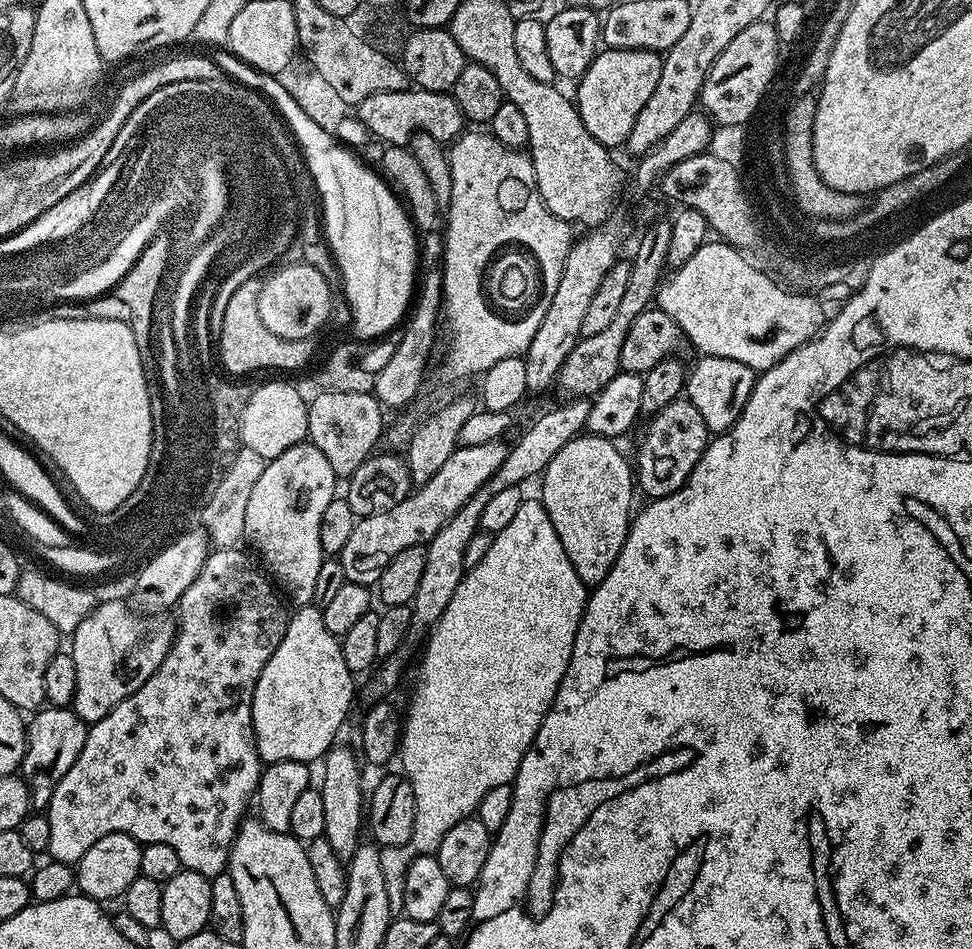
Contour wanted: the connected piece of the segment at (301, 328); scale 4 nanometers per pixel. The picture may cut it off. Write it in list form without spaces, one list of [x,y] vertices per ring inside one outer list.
[[[303,262],[279,268],[277,267],[265,279],[261,297],[258,298],[258,315],[263,325],[271,333],[278,334],[278,338],[307,340],[315,337],[317,335],[315,332],[320,327],[324,328],[330,318],[331,287],[318,270]]]

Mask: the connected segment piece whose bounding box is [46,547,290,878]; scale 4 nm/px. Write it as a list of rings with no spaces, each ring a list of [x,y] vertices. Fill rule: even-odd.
[[[239,547],[217,548],[209,551],[204,569],[198,574],[198,578],[194,578],[194,582],[190,582],[190,586],[182,594],[178,605],[178,613],[180,612],[178,631],[172,642],[172,649],[166,654],[162,666],[158,666],[158,670],[154,670],[154,674],[137,692],[130,694],[118,706],[114,706],[114,710],[110,710],[110,714],[106,714],[106,718],[102,718],[97,724],[89,727],[88,737],[82,746],[82,754],[78,754],[74,766],[70,766],[70,770],[66,770],[62,782],[58,782],[46,809],[46,815],[50,822],[50,846],[47,855],[51,859],[63,864],[75,865],[76,861],[82,858],[82,854],[86,854],[86,850],[90,850],[90,846],[94,846],[94,842],[98,842],[98,838],[106,838],[106,834],[121,832],[130,834],[130,838],[134,838],[142,846],[154,842],[163,842],[165,846],[174,846],[174,850],[178,850],[181,865],[187,871],[197,872],[211,878],[227,869],[232,843],[245,819],[244,811],[247,808],[249,811],[250,805],[253,803],[262,771],[262,761],[256,749],[256,735],[252,725],[254,690],[258,686],[258,678],[262,674],[266,662],[270,662],[270,654],[274,654],[274,650],[278,650],[278,642],[282,642],[282,634],[286,634],[290,615],[289,609],[284,609],[285,601],[282,599],[281,593],[274,587],[273,581],[263,571],[260,573],[256,569],[257,561],[251,555],[248,557],[246,553],[240,551]]]

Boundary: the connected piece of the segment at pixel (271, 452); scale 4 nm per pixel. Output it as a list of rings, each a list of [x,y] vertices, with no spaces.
[[[276,378],[280,380],[272,380],[269,384],[256,384],[252,389],[245,408],[241,414],[241,430],[240,442],[243,447],[255,450],[257,454],[262,454],[265,462],[278,458],[278,454],[286,454],[286,450],[290,450],[290,446],[305,443],[308,435],[308,405],[309,401],[304,400],[304,396],[292,384],[287,384],[287,379]]]

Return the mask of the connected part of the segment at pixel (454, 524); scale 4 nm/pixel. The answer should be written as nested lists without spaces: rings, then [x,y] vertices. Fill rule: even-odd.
[[[570,398],[558,408],[552,408],[549,412],[544,412],[520,437],[509,447],[506,454],[506,462],[502,462],[502,466],[498,466],[498,470],[490,477],[484,485],[478,490],[478,494],[474,494],[474,498],[470,498],[470,502],[466,502],[466,506],[462,506],[462,510],[458,510],[458,514],[454,514],[454,518],[450,518],[450,522],[446,522],[442,526],[442,530],[438,530],[438,534],[434,534],[434,538],[428,541],[426,545],[426,567],[422,569],[422,582],[418,582],[418,594],[414,594],[412,603],[412,621],[408,627],[409,633],[414,637],[427,637],[430,629],[438,622],[438,618],[442,614],[442,610],[446,610],[446,606],[450,606],[450,598],[454,598],[454,590],[458,590],[458,582],[462,582],[466,571],[464,559],[466,558],[466,546],[470,546],[470,538],[474,538],[474,534],[481,531],[480,515],[486,502],[490,502],[490,498],[494,494],[500,493],[501,490],[514,488],[523,485],[523,480],[539,477],[543,473],[544,467],[550,462],[550,458],[554,458],[554,454],[558,454],[558,450],[562,450],[562,446],[566,446],[566,442],[570,442],[575,436],[581,435],[590,418],[590,406],[592,400],[588,398]]]

